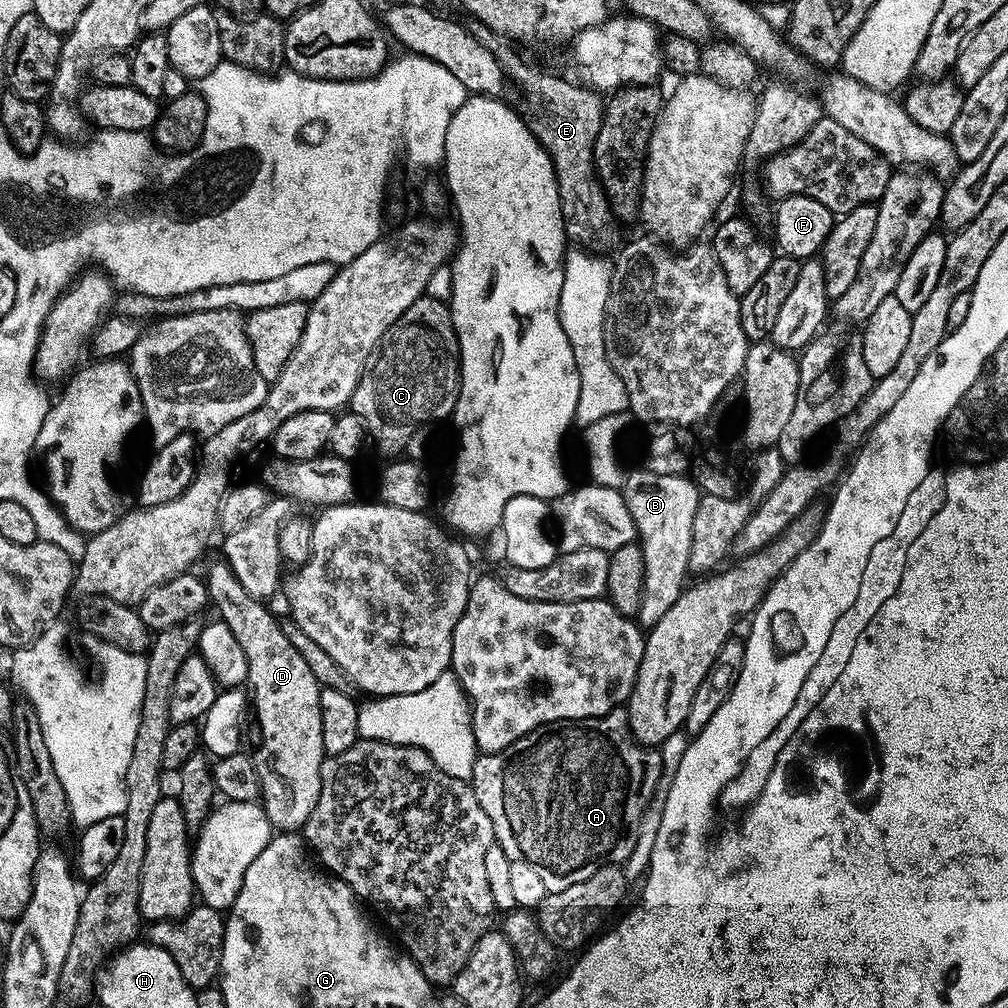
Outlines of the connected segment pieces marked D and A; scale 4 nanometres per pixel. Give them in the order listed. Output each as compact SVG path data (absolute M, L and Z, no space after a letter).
M217 558L209 566L206 583L211 607L216 607L215 615L230 626L230 634L238 638L238 646L246 654L246 684L252 687L250 704L256 707L256 720L260 723L260 745L254 751L254 759L264 813L273 829L296 832L303 829L314 806L318 806L318 794L322 790L320 767L325 754L320 684L310 674L306 658L286 638L285 625L272 617L265 601L246 591L227 560Z
M623 707L610 710L604 716L595 716L592 720L560 720L556 724L543 724L530 734L518 738L510 746L506 746L501 752L486 752L477 755L476 765L472 771L471 785L482 810L486 810L486 818L492 823L492 835L495 843L502 846L504 853L511 860L525 860L530 866L538 868L538 878L542 878L549 892L566 890L566 886L574 886L574 882L586 882L590 874L594 874L599 868L605 868L607 864L623 865L626 858L630 858L630 850L634 850L640 823L644 817L645 808L649 807L652 791L662 781L664 767L660 761L659 751L648 746L637 744L628 725L628 713Z

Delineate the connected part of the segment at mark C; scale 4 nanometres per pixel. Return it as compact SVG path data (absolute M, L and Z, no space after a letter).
M427 294L418 297L414 306L398 318L393 328L388 329L366 362L358 386L350 401L350 411L358 414L366 426L371 443L384 458L396 458L407 449L410 438L418 429L435 425L435 420L444 420L456 411L456 399L460 393L460 343L456 328L452 325L452 310L445 301L436 300Z

